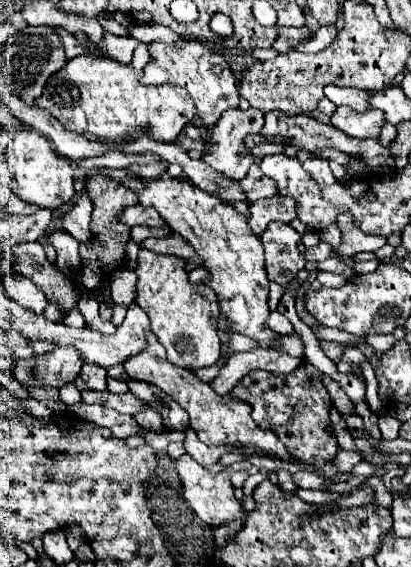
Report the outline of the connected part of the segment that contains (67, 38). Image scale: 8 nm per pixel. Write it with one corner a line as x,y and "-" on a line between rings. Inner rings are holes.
52,26
54,28
54,32
60,36
60,40
62,40
62,46
64,46
64,52
66,52
66,56
78,56
78,54
84,54
86,50
84,50
84,44
82,42
78,42
70,32
66,32
62,26

